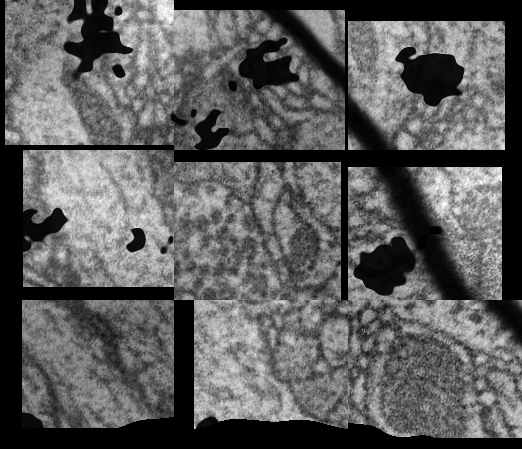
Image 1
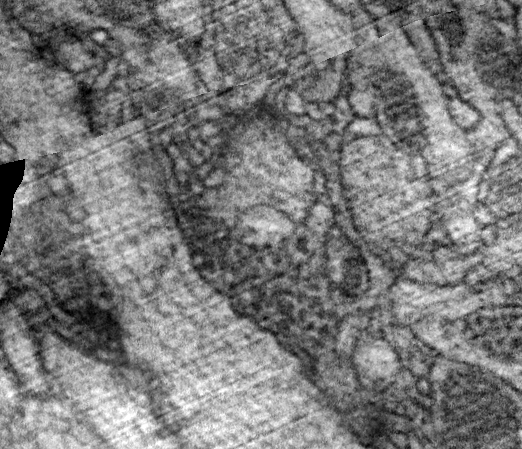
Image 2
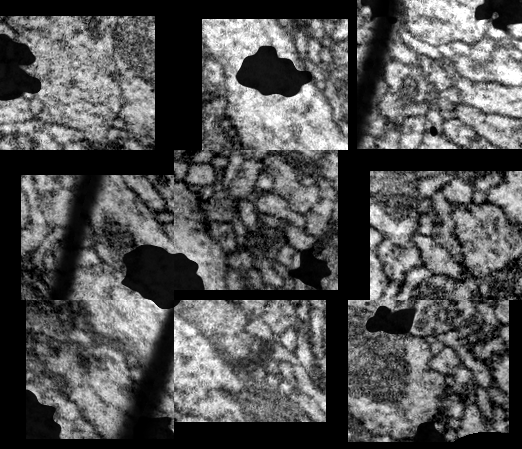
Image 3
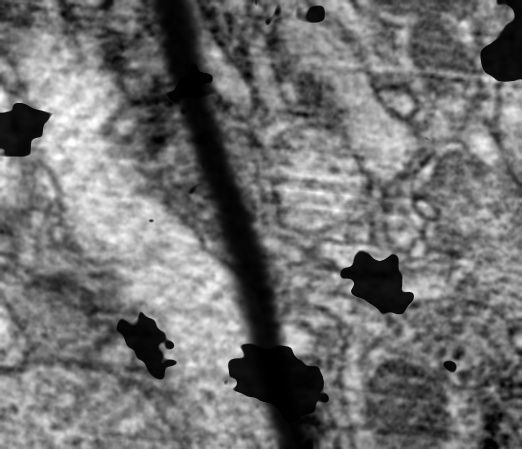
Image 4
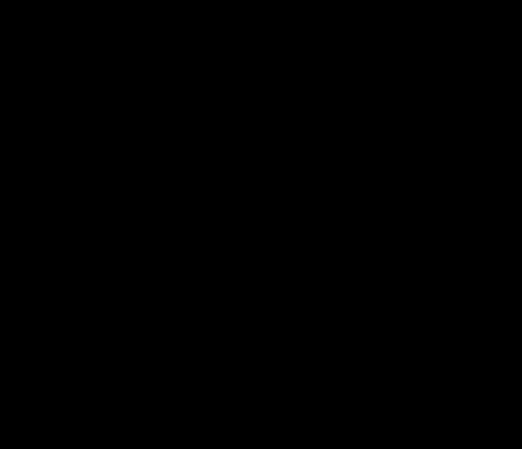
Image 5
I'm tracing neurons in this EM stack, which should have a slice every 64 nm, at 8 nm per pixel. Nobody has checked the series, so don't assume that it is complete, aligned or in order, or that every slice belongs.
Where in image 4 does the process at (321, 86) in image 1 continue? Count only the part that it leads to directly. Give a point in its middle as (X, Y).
(294, 87)

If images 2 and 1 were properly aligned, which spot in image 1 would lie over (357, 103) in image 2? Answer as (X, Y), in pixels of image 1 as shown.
(318, 80)

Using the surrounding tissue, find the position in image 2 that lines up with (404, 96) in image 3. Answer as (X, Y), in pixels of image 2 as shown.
(345, 292)

